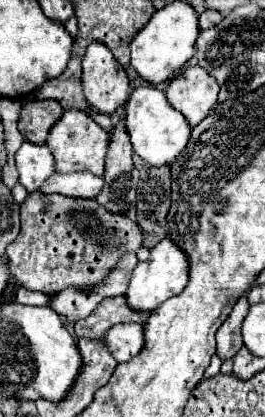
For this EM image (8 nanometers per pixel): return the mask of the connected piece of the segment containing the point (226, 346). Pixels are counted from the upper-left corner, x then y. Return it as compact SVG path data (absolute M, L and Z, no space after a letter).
M246 294L236 302L232 314L226 318L226 322L218 328L216 332L216 354L220 360L228 360L228 358L234 358L234 354L244 346L242 344L242 334L240 334L240 326L242 326L242 320L248 312L248 300L246 300Z

